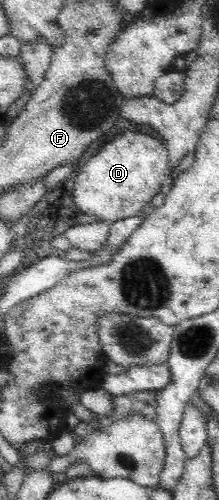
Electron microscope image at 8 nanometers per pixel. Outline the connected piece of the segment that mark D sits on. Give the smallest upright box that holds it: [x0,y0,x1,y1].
[73,129,168,223]

